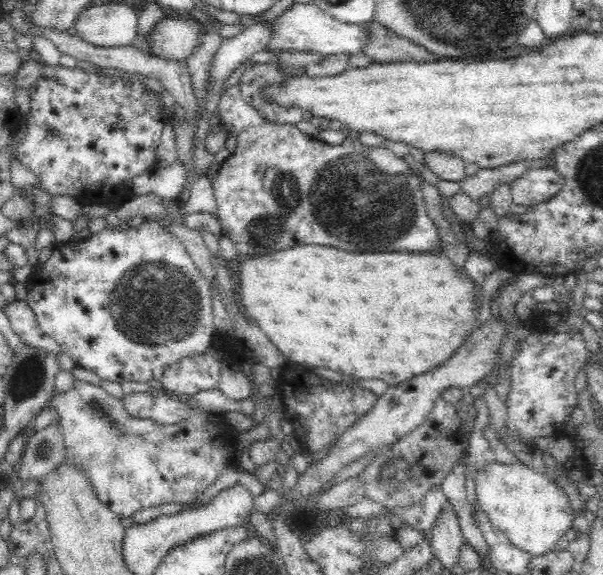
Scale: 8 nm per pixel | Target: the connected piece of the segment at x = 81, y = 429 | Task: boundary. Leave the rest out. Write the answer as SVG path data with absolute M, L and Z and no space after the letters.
M77 380L69 391L63 393L57 393L55 391L51 396L49 408L54 409L60 418L62 434L64 437L64 447L66 448L64 461L67 462L67 464L71 464L71 466L75 466L79 472L83 472L83 474L91 480L91 486L93 486L97 498L99 498L99 501L103 505L107 506L120 518L126 518L132 517L137 513L137 511L147 509L147 507L157 507L163 505L163 503L189 504L194 502L194 500L197 499L197 497L199 497L207 487L215 483L215 480L223 471L235 467L235 463L233 465L229 463L229 455L231 455L229 447L223 446L227 443L227 439L225 439L225 427L223 427L223 417L215 415L212 409L203 407L201 401L195 401L193 403L187 400L185 401L185 404L187 404L187 408L192 411L192 415L188 419L179 421L172 425L160 425L159 423L152 421L150 418L131 418L131 416L127 414L127 410L124 408L122 400L107 394L101 386Z

